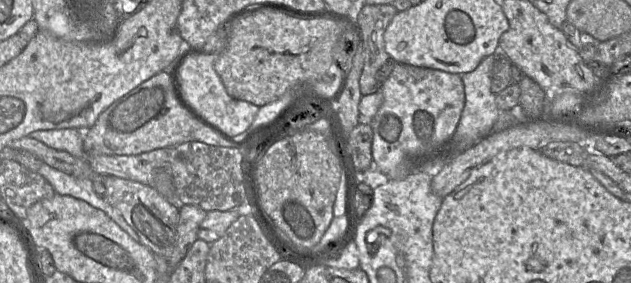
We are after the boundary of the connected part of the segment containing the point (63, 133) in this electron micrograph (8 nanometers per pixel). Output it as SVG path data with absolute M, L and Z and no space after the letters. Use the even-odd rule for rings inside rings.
M76 128L37 130L28 136L56 150L66 151L76 158L86 159L83 149L85 131Z

